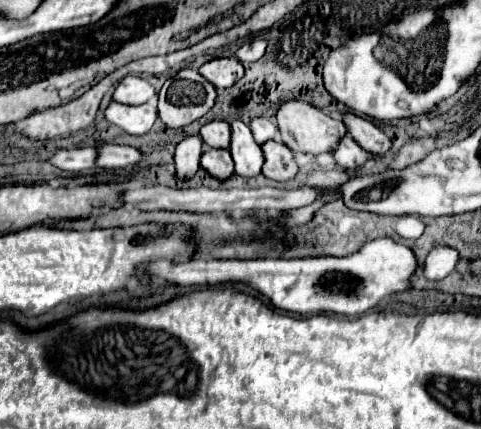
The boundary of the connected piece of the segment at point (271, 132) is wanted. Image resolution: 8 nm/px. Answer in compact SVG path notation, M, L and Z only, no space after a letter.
M255 118L251 122L251 130L257 144L265 144L267 140L279 140L279 128L275 122L267 118Z

